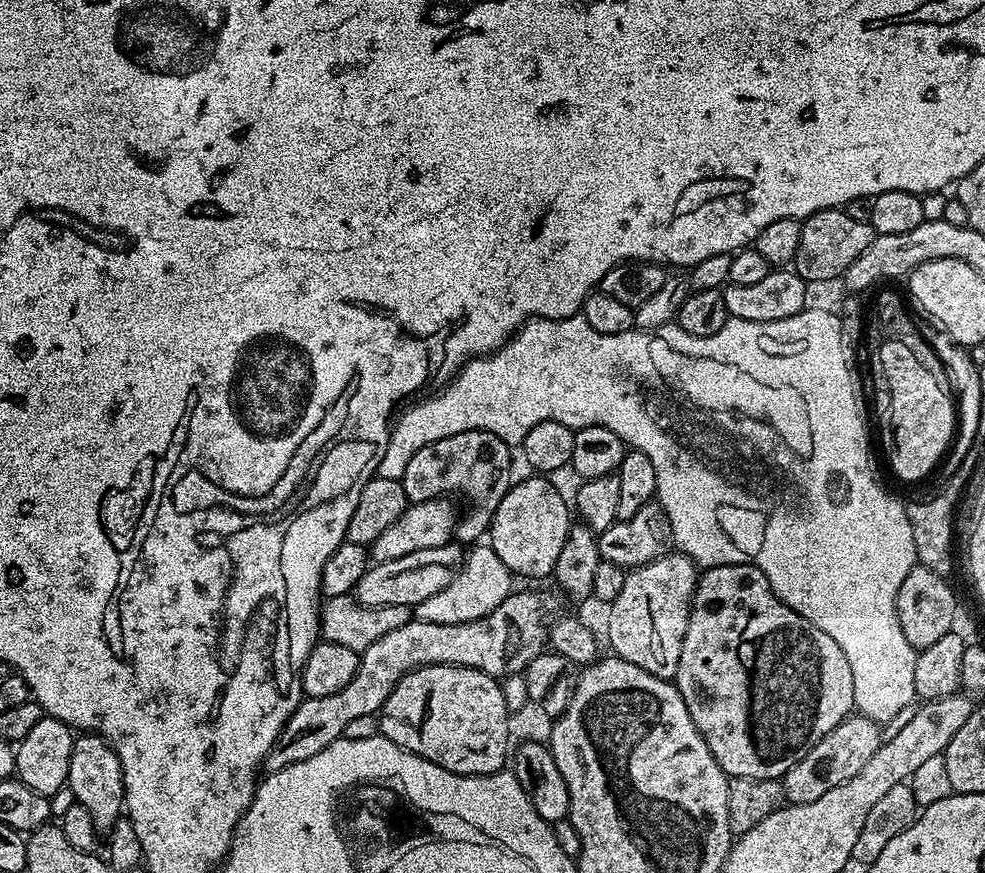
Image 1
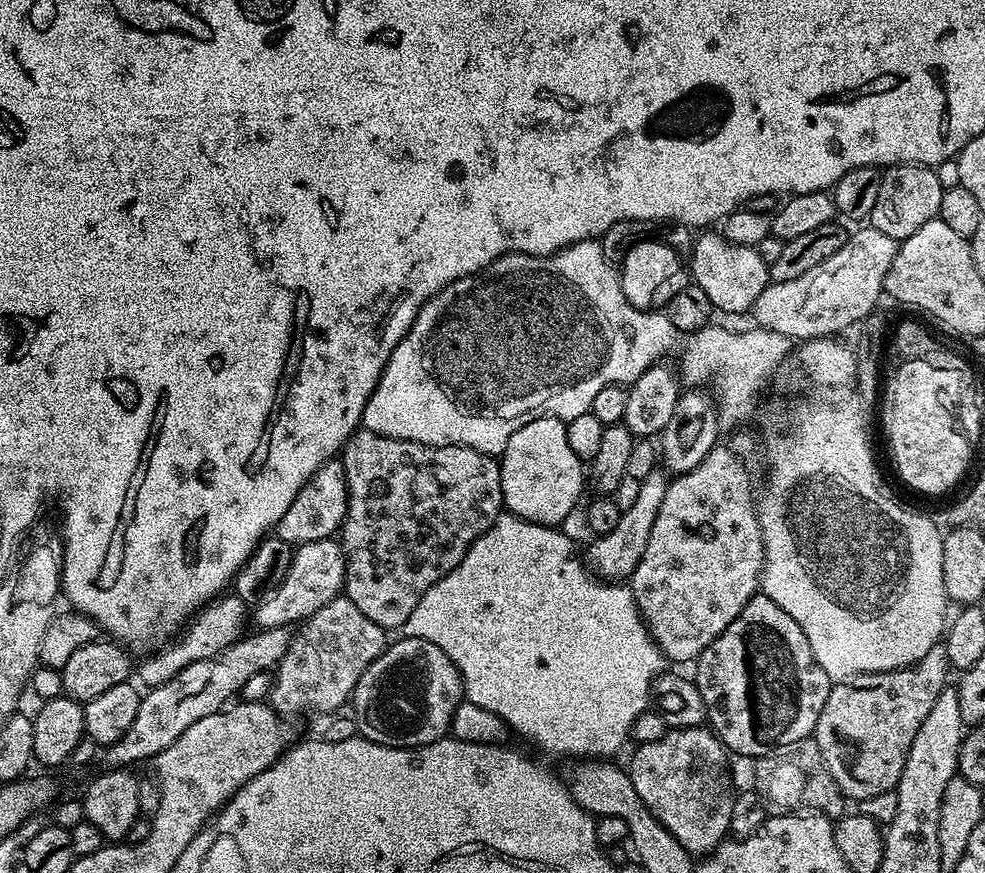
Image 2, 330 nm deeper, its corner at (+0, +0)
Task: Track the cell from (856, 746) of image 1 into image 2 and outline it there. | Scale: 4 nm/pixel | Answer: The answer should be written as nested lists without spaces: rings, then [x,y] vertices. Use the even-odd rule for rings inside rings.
[[[938,643],[909,668],[867,672],[865,676],[854,676],[847,682],[833,683],[826,706],[822,706],[822,714],[818,714],[814,739],[818,750],[822,750],[822,758],[826,758],[826,766],[834,782],[849,801],[859,802],[874,798],[874,794],[886,794],[895,789],[898,778],[902,778],[902,766],[906,766],[906,754],[910,754],[918,726],[922,726],[926,714],[930,714],[934,698],[938,698],[938,694],[949,683],[948,672],[948,655],[943,643]]]

